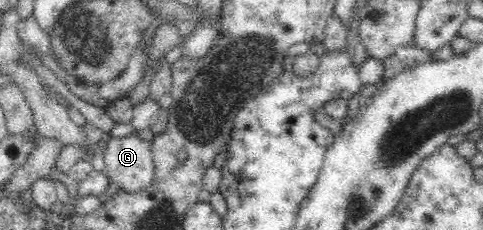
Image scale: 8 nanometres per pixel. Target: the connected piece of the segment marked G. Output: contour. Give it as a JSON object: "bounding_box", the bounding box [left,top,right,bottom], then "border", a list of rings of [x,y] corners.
{"bounding_box":[99,131,155,193],"border":[[[134,131],[124,137],[111,136],[99,167],[126,193],[140,193],[153,182],[155,175],[151,144]]]}

